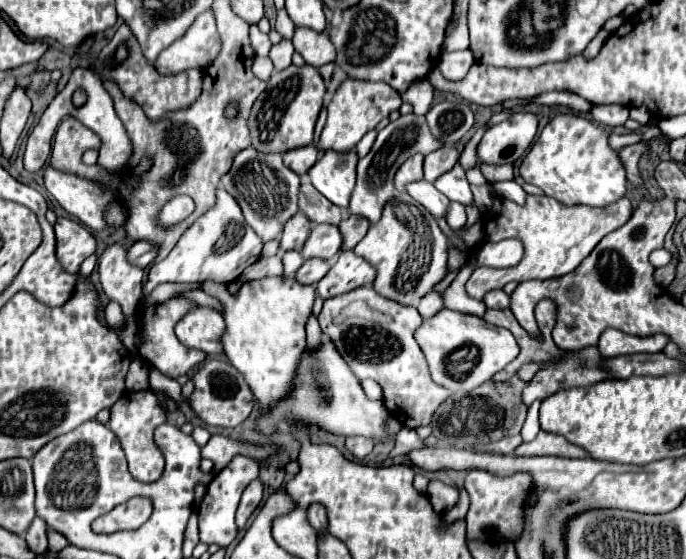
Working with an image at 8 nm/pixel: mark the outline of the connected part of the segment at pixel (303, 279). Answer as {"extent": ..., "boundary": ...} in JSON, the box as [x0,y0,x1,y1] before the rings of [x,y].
{"extent":[295,258,329,284],"boundary":[[[309,258],[309,260],[305,260],[305,264],[299,268],[299,272],[295,274],[295,278],[297,278],[301,284],[317,284],[327,272],[329,272],[329,262],[321,260],[321,258]]]}

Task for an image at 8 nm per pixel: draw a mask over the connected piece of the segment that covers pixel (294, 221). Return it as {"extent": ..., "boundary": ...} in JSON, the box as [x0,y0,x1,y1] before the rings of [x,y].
{"extent":[279,212,309,254],"boundary":[[[297,212],[283,228],[283,238],[279,244],[279,250],[285,254],[289,250],[301,250],[301,244],[309,238],[309,218],[303,212]]]}

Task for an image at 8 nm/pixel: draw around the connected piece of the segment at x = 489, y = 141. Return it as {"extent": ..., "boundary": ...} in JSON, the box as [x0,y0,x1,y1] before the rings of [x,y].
{"extent":[477,112,537,164],"boundary":[[[531,112],[511,114],[483,134],[477,146],[477,158],[483,164],[515,164],[531,146],[537,126],[537,116]]]}

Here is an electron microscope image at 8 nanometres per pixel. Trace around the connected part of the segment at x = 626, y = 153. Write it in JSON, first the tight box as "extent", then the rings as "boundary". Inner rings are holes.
{"extent":[619,142,649,184],"boundary":[[[639,142],[639,144],[633,144],[633,146],[625,146],[619,150],[619,156],[627,168],[627,178],[631,184],[643,184],[643,178],[641,174],[637,172],[637,162],[643,154],[649,152],[649,144],[647,142]]]}

